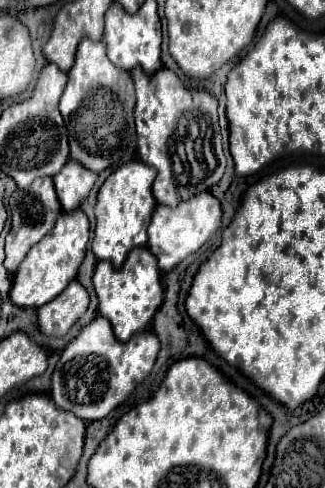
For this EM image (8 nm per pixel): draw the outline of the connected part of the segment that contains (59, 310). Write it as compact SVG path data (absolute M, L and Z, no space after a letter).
M73 281L57 299L45 303L45 307L37 311L39 327L45 335L63 337L85 315L87 307L89 293L79 281Z

